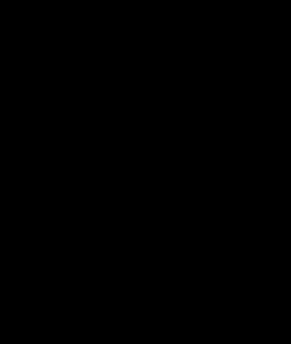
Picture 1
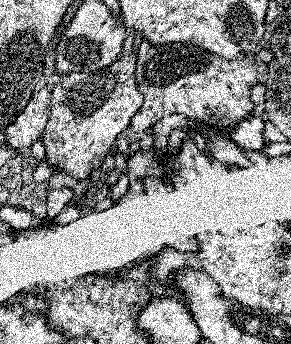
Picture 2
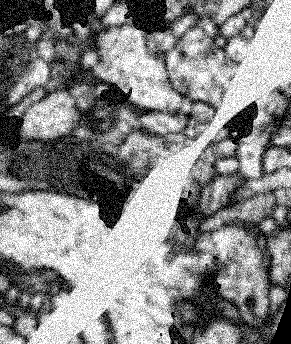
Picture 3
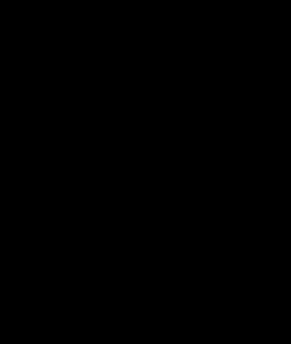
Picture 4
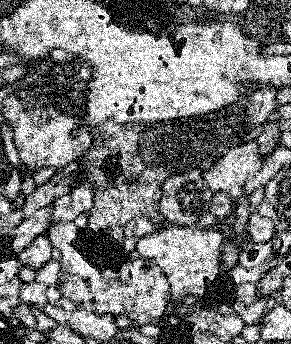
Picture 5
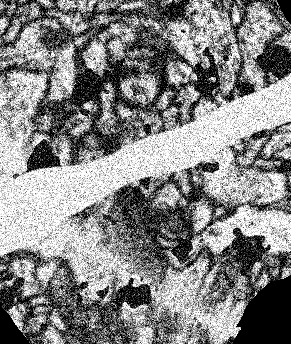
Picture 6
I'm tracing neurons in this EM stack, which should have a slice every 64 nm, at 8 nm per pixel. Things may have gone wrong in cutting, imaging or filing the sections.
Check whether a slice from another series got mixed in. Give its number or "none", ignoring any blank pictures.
2

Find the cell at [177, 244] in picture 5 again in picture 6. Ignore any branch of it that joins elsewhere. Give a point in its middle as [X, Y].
[224, 179]

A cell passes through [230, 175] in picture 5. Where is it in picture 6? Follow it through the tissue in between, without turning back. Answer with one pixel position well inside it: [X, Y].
[186, 285]

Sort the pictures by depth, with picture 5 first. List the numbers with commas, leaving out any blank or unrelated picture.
5, 3, 6

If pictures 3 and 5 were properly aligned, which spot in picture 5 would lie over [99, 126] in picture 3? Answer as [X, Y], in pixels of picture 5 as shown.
[186, 187]

